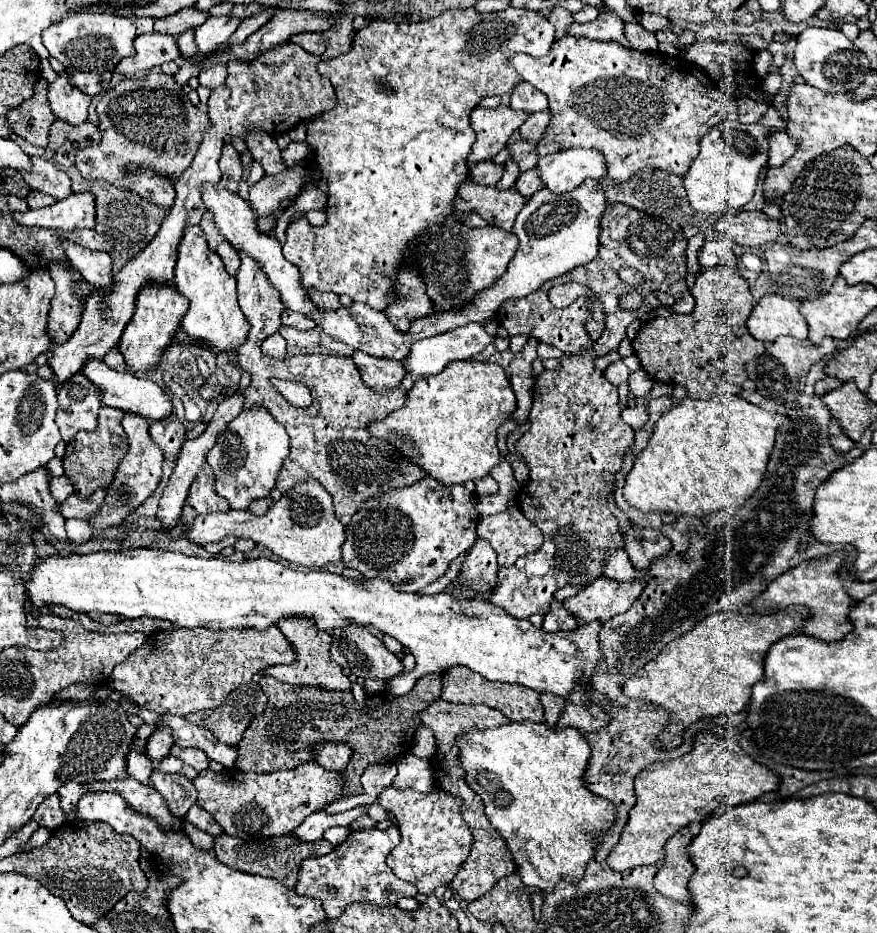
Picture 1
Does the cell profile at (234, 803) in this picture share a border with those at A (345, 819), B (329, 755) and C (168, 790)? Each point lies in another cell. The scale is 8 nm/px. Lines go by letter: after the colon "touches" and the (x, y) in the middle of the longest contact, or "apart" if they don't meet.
A: touches (305, 818)
B: touches (325, 768)
C: touches (196, 790)

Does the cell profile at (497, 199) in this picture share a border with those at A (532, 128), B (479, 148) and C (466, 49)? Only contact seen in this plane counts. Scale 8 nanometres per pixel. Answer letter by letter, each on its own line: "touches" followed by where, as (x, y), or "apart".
A: apart
B: apart
C: touches (457, 194)

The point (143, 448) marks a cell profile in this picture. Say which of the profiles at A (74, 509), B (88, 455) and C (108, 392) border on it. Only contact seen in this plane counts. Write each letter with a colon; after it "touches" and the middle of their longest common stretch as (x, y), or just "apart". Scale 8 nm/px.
A: touches (99, 506)
B: touches (125, 452)
C: touches (139, 415)

